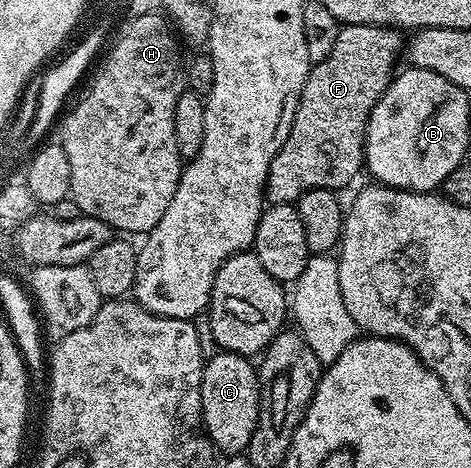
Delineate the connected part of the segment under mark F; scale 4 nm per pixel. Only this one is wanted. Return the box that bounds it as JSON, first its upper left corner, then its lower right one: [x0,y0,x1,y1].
[266,25,406,204]

